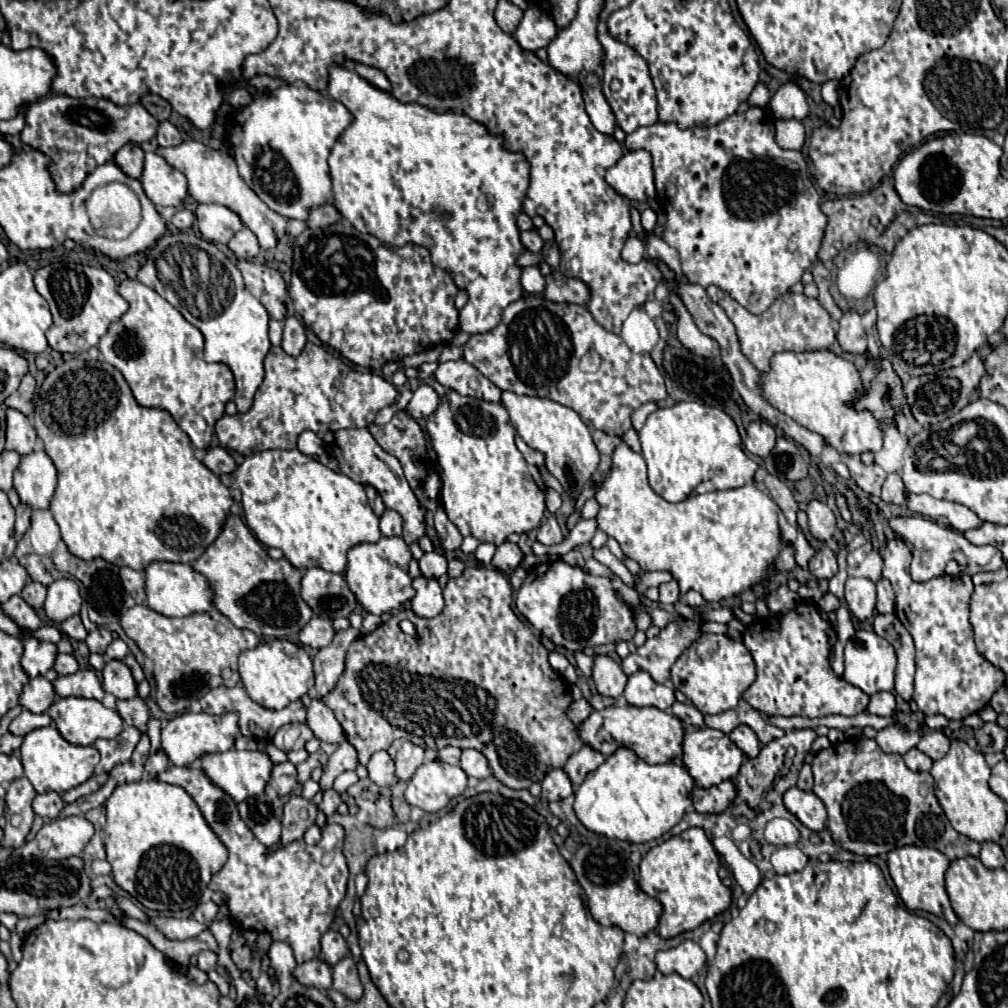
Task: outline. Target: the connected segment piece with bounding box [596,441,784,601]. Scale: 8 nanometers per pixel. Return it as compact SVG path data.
M624 441L612 453L612 469L604 485L596 491L596 501L600 503L600 513L596 517L598 527L606 531L608 537L614 537L624 555L638 561L642 571L670 571L680 585L681 596L694 589L706 601L722 601L736 597L758 583L766 583L772 575L774 561L784 547L778 525L778 505L756 485L692 495L686 501L668 503L648 485L644 457L634 453Z

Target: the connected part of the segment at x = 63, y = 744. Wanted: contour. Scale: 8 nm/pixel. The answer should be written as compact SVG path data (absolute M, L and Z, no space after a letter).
M42 727L42 729L34 729L32 733L28 733L22 741L20 751L22 751L24 775L28 777L36 793L56 791L62 795L64 791L84 783L94 773L94 767L100 761L100 753L94 747L72 745L54 727Z

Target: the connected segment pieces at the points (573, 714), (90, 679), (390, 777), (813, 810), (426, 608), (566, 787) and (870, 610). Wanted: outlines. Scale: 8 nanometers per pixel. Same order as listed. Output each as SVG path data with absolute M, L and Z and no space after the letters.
M584 699L572 701L568 707L568 719L574 723L582 723L590 715L590 711L592 711L592 707L588 705L588 701L584 701Z
M78 669L72 675L62 675L54 683L54 691L58 697L92 697L92 699L102 699L104 689L102 683L96 677L94 669Z
M378 751L372 755L372 759L368 763L368 777L380 787L390 787L398 781L396 767L394 767L394 761L388 751Z
M792 787L784 793L786 809L796 815L810 831L822 831L826 825L826 809L824 803L814 795L806 793L798 787Z
M424 577L414 579L414 591L416 595L412 597L412 611L422 617L422 619L432 619L442 613L444 609L444 599L442 599L442 589L438 581L428 581Z
M550 769L542 781L542 799L546 801L562 801L574 793L570 777L564 769Z
M846 579L846 603L850 613L858 621L874 617L876 607L876 585L870 579Z

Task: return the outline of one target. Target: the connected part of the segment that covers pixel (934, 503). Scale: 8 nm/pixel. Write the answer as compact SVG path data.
M908 493L908 505L910 511L928 517L936 523L942 523L958 533L964 533L968 529L976 529L980 525L984 525L984 521L980 521L980 517L976 513L972 513L968 507L960 505L960 503L950 503L950 501L940 501L934 499L926 493L922 495L914 495Z

